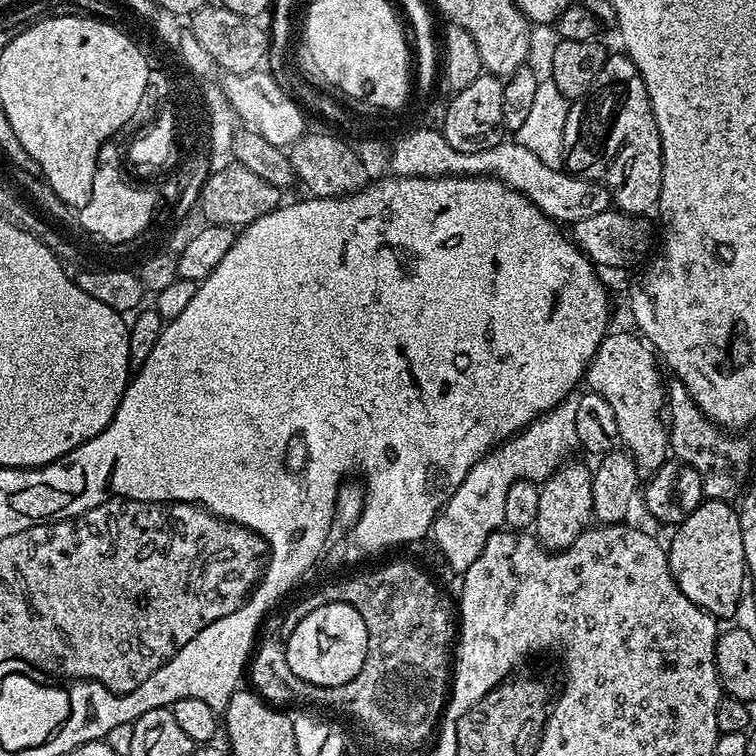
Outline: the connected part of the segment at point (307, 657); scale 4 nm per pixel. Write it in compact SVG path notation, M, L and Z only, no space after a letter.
M334 602L311 610L287 633L285 652L290 669L297 674L297 681L314 682L325 690L340 688L359 677L362 662L366 658L368 627L362 622L362 614L354 606Z

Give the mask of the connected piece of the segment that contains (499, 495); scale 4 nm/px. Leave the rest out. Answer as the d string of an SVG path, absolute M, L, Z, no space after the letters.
M579 395L567 396L558 406L543 413L539 420L520 430L524 432L517 431L495 450L488 452L470 470L470 474L466 474L466 478L462 478L458 490L454 490L454 494L444 503L440 513L436 515L436 521L432 523L430 536L431 539L436 539L436 544L440 547L445 562L456 571L456 574L463 574L470 566L470 562L474 562L474 558L478 558L478 554L482 554L482 546L486 546L486 538L490 538L490 534L501 531L505 527L503 514L505 513L506 494L510 490L510 486L514 486L514 482L519 480L533 482L549 480L571 457L568 455L580 448L575 429L575 411L579 400Z

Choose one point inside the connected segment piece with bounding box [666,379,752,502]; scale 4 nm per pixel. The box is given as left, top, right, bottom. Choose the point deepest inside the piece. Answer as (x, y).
(724, 460)

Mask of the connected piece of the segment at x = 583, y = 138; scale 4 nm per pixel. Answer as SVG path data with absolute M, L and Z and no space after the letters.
M609 55L583 100L568 105L564 168L573 176L603 184L619 211L648 214L660 203L662 142L646 86L629 56L619 55Z

